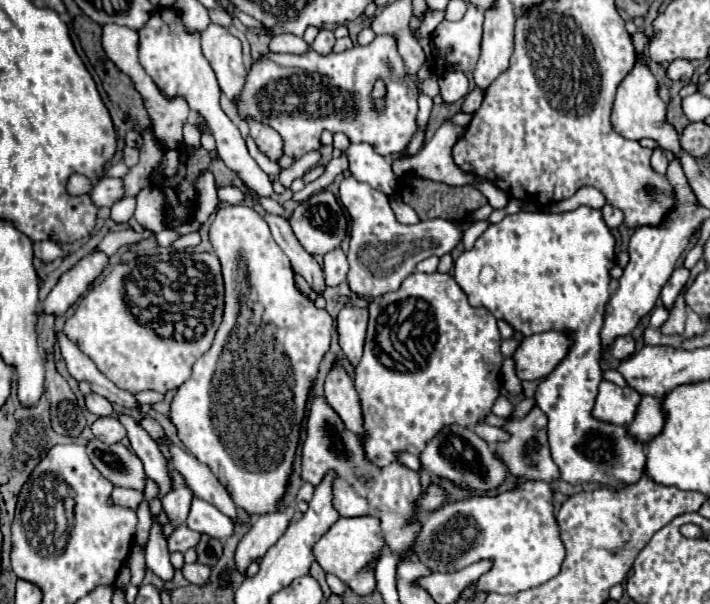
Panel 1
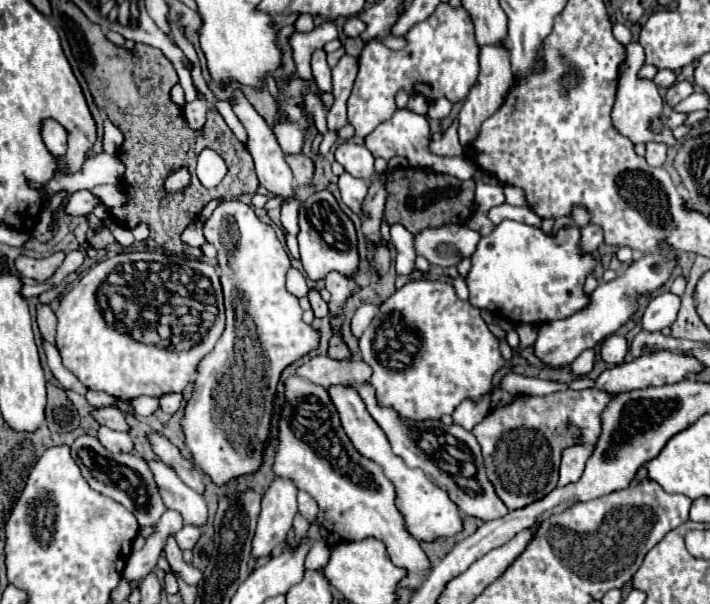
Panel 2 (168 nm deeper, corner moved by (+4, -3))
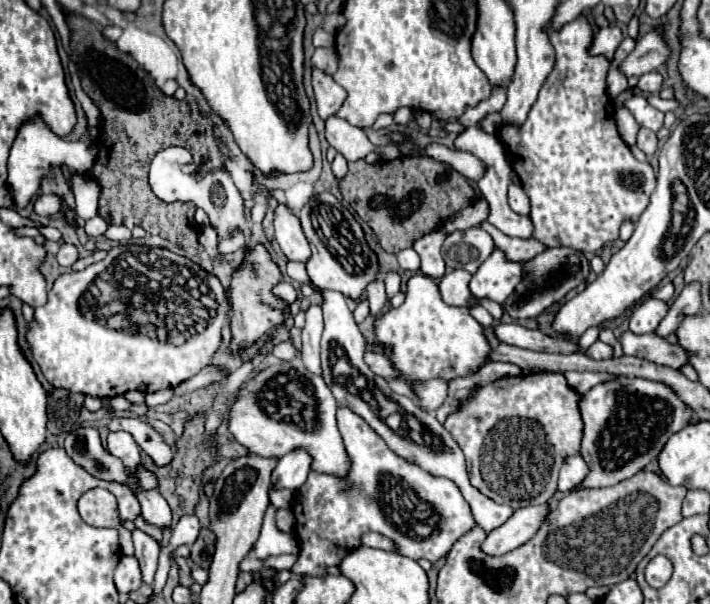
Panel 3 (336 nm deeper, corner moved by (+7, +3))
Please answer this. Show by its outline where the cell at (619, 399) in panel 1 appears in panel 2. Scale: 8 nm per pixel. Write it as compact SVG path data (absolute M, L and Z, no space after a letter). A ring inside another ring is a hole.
M598 388L560 390L548 396L520 396L510 406L492 410L472 428L472 434L482 446L488 478L508 510L524 508L558 486L562 450L574 444L576 436L580 436L582 444L596 444L600 438L600 416L614 398L616 394Z

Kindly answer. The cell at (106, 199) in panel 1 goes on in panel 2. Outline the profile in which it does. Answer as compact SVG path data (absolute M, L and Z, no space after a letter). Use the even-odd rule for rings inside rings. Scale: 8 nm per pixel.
M80 190L80 192L74 192L68 202L66 202L66 212L72 214L72 216L82 216L82 214L90 214L96 206L98 206L98 196L94 196L92 192L88 190Z

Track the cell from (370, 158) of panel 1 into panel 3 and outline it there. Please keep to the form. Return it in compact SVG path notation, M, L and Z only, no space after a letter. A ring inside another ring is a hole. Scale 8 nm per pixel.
M329 116L325 120L325 138L337 152L341 152L351 162L361 160L369 152L373 152L373 144L369 142L367 134L339 116Z

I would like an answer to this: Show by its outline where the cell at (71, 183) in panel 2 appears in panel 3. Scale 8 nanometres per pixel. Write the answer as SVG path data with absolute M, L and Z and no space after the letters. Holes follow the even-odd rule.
M33 118L33 120L23 124L23 128L19 130L19 134L13 142L9 162L7 162L7 172L9 172L9 186L7 188L9 188L15 204L19 208L23 208L25 204L29 204L37 196L41 180L51 174L53 166L65 164L73 174L85 174L93 166L95 156L97 156L97 150L93 148L91 142L85 142L85 140L65 142L59 136L55 136L43 124L41 118Z

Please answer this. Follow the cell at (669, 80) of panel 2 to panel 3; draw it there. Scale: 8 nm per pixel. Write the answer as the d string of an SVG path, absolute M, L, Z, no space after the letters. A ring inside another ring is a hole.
M657 72L643 74L643 76L639 78L639 84L637 84L637 88L639 88L641 92L659 92L661 86L663 86L663 78L661 78Z

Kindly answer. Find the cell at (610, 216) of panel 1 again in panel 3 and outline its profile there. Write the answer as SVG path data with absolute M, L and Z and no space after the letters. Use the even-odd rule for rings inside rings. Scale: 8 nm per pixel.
M549 248L529 262L525 262L525 278L517 284L517 290L503 302L503 312L513 320L537 318L545 308L565 298L565 294L585 282L589 276L589 260L583 252L571 248Z

